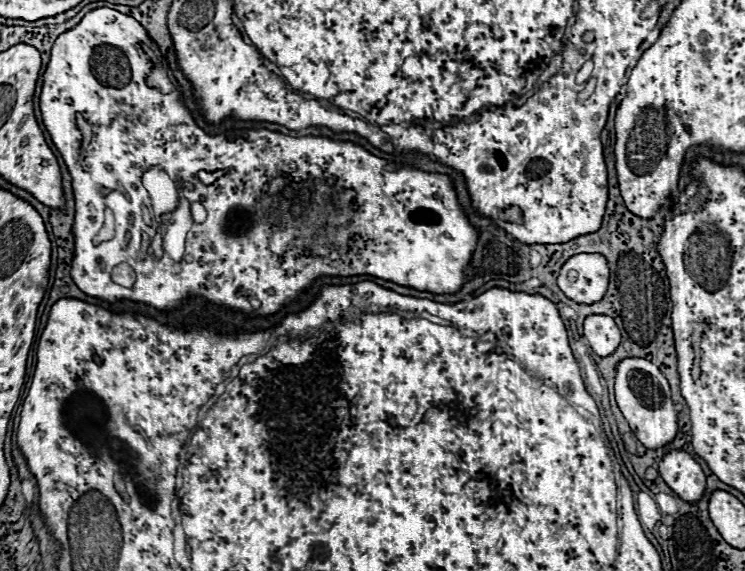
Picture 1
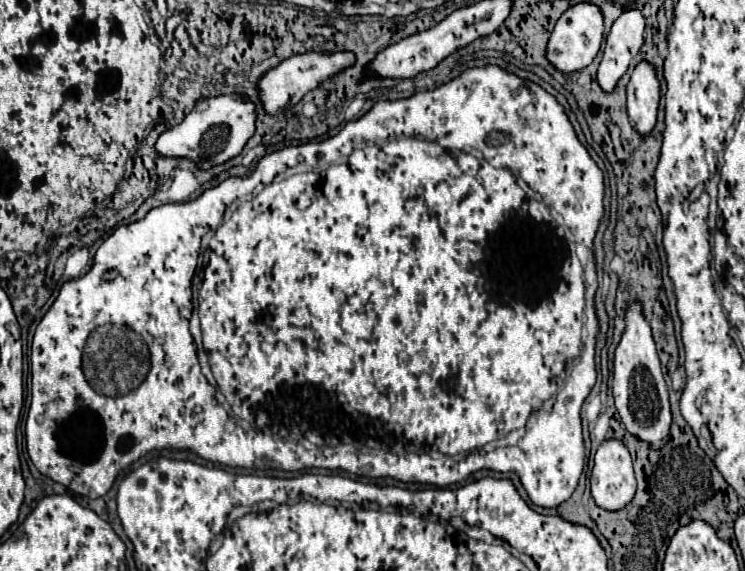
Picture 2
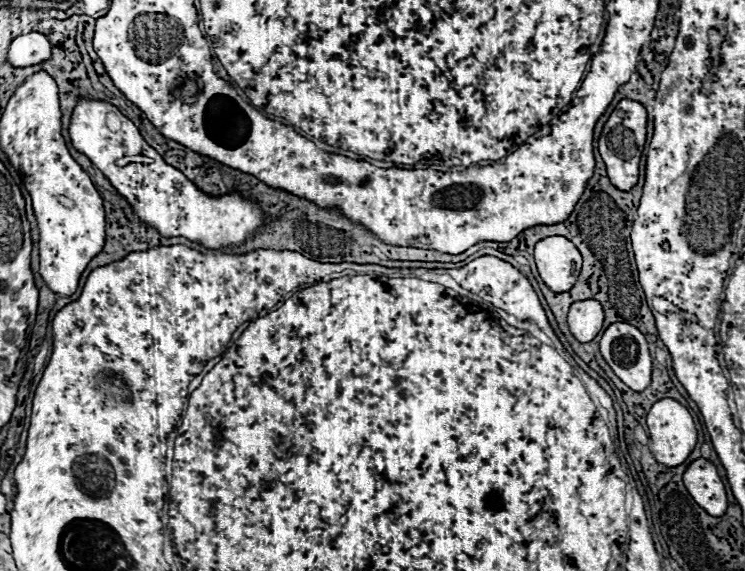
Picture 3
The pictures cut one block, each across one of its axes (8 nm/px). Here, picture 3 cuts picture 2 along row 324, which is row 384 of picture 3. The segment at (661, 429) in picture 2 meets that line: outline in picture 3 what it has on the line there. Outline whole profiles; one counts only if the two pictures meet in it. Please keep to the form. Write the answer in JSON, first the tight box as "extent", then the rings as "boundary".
{"extent":[600,322,652,392],"boundary":[[[626,322],[608,326],[600,340],[600,352],[614,374],[632,390],[644,392],[652,378],[652,358],[644,334]]]}

